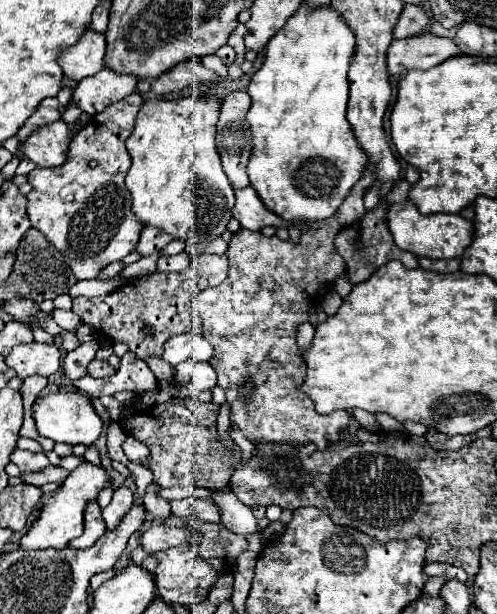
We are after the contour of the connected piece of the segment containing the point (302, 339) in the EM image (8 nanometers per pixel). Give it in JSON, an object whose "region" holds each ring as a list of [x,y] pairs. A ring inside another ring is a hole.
{"region":[[[303,323],[299,325],[299,335],[297,335],[297,345],[299,345],[299,351],[305,353],[311,349],[311,341],[313,341],[313,325],[311,323]]]}

